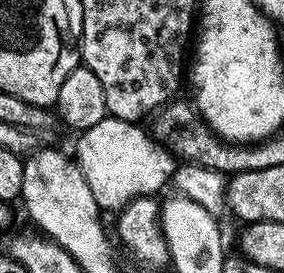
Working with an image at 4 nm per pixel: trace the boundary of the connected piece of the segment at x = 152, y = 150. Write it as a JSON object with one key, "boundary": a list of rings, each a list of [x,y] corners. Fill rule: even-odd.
{"boundary":[[[105,116],[99,123],[95,123],[89,129],[84,130],[78,137],[80,137],[77,143],[77,153],[75,152],[75,159],[80,167],[80,170],[83,171],[84,178],[87,179],[87,185],[91,190],[91,195],[94,196],[95,201],[98,206],[103,211],[109,211],[109,209],[113,209],[112,211],[120,210],[120,208],[126,203],[130,201],[130,199],[135,197],[142,196],[152,196],[159,193],[159,189],[169,180],[169,182],[174,178],[177,170],[177,161],[176,158],[169,152],[168,149],[162,148],[160,144],[158,144],[152,136],[145,132],[143,133],[139,128],[141,128],[136,122],[120,120],[117,117]]]}

